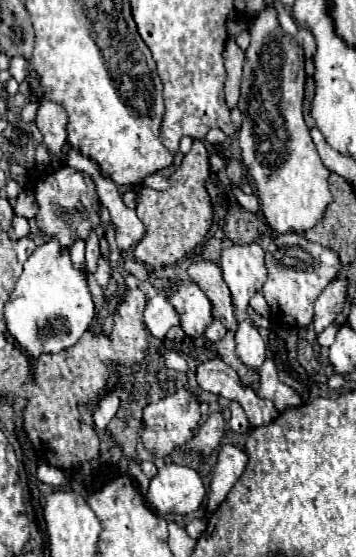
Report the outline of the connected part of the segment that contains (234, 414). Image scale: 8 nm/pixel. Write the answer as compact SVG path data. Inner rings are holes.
M231 402L229 410L231 410L231 420L229 420L231 430L233 432L241 432L241 434L249 432L251 430L251 424L249 424L249 418L247 418L245 410L241 408L241 404L239 402Z

